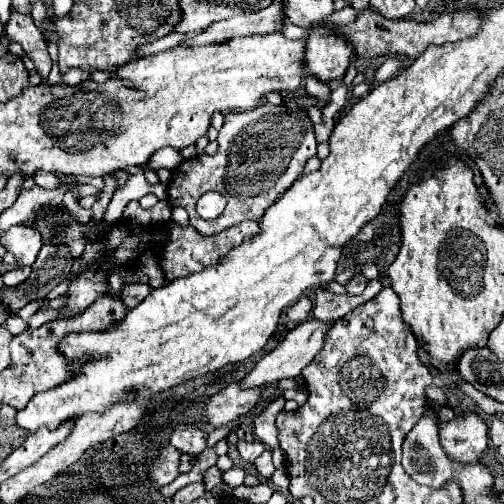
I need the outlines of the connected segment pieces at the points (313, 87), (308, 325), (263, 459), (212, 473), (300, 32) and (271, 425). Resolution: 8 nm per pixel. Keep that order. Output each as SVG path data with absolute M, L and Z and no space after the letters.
M306 78L306 92L312 94L312 96L316 96L318 100L330 102L330 92L332 90L330 90L328 84L324 84L324 82L316 80L316 78Z
M314 318L302 322L300 326L296 326L294 330L290 330L286 334L286 338L270 352L266 354L254 368L252 372L240 382L244 390L250 390L250 388L270 388L270 386L276 386L276 382L280 380L286 380L286 378L296 378L300 376L302 368L306 364L310 364L310 360L314 360L314 356L322 350L324 346L324 338L326 338L326 332L332 328L332 324L324 324L324 322L318 322Z
M268 448L262 452L262 456L259 456L255 460L254 465L262 478L266 478L266 480L270 480L272 478L272 472L276 470L274 464L272 464L272 452Z
M210 466L210 468L204 472L204 482L206 482L206 490L212 492L212 488L222 482L222 472L220 472L216 466Z
M286 21L286 24L284 25L284 28L282 28L281 32L286 36L287 38L290 38L292 40L297 40L301 38L306 38L307 31L303 28L296 26L292 24L289 21Z
M284 396L278 397L254 418L254 430L257 439L272 450L279 446L278 428L275 420L277 415L284 409L285 402Z

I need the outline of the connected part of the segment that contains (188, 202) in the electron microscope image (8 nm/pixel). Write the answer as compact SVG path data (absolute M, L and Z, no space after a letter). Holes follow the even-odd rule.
M262 104L250 112L228 112L218 132L218 152L214 156L194 156L174 168L168 200L188 212L190 226L202 236L214 236L242 220L258 222L266 208L302 176L306 160L314 154L314 126L304 108L290 110L286 106ZM208 190L216 190L228 200L228 206L216 220L202 220L196 212L198 198Z

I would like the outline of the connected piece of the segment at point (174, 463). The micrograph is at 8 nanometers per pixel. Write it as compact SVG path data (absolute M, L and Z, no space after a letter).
M164 446L158 462L150 466L152 484L156 488L170 484L178 476L178 462L180 462L180 450L176 450L174 446Z

